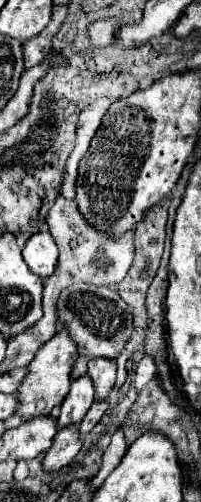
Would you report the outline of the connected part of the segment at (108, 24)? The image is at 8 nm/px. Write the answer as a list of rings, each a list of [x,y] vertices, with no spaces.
[[[106,18],[106,20],[90,22],[86,32],[88,32],[88,38],[94,46],[104,48],[104,46],[112,44],[112,34],[118,30],[118,26],[120,26],[118,18]]]

